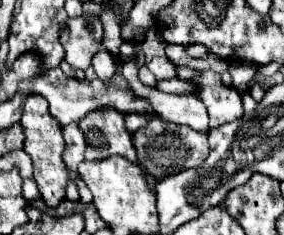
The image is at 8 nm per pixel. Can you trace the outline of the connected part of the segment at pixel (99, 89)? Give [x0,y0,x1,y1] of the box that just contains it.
[25,67,155,125]

